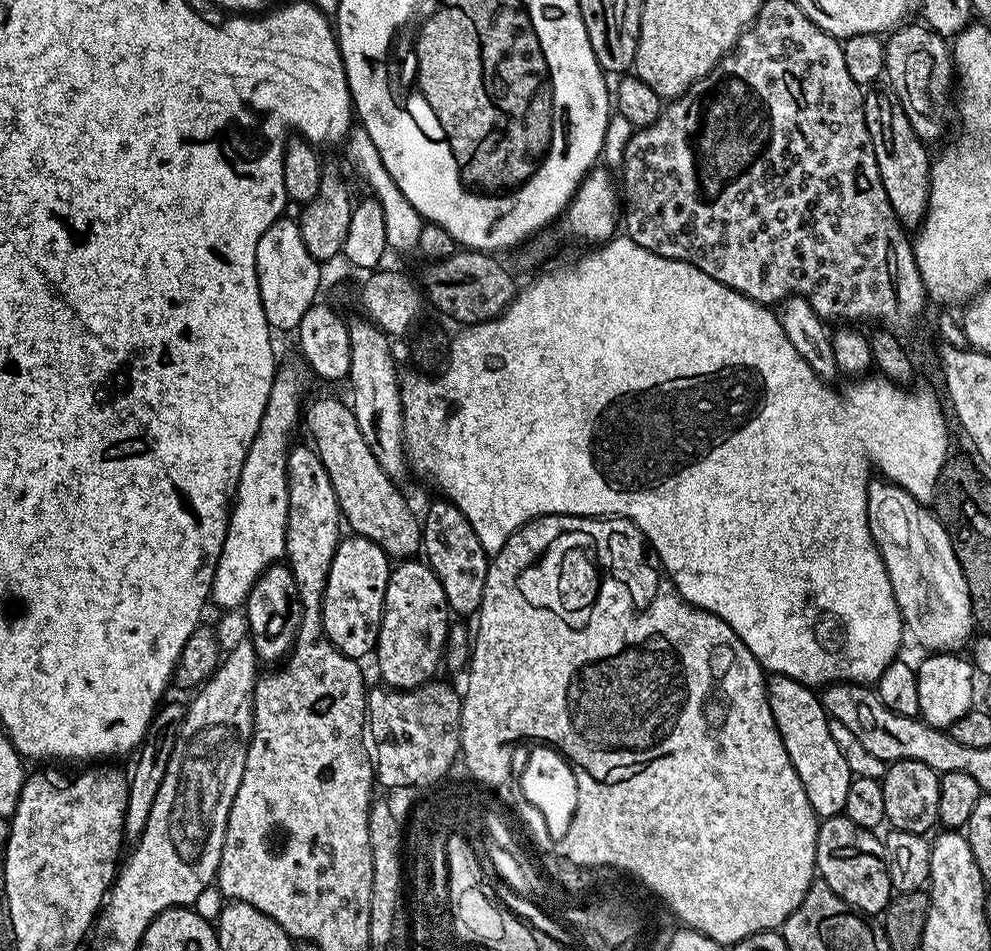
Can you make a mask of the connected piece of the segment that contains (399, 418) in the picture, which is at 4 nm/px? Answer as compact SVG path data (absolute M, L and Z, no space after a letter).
M354 318L348 320L348 333L350 334L350 370L346 377L346 384L352 387L352 400L350 399L350 407L354 414L354 418L358 422L358 430L362 432L362 437L366 438L366 444L370 446L371 453L374 454L375 458L378 460L379 465L382 466L384 471L387 472L387 476L392 480L400 482L403 481L405 474L408 474L406 453L404 451L404 411L402 410L402 402L400 401L400 390L402 387L401 381L398 379L396 381L396 371L398 371L398 365L396 364L394 358L390 354L391 339L388 333L382 331L377 324L372 323L371 320L367 318L359 318L360 320L354 320Z

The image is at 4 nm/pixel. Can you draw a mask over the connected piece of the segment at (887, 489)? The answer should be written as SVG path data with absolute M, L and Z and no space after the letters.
M882 478L869 481L867 490L867 520L871 538L879 550L900 615L904 619L909 635L924 648L936 654L961 651L971 641L974 634L975 618L969 596L968 582L964 578L960 562L954 552L952 542L944 525L933 511L904 488Z

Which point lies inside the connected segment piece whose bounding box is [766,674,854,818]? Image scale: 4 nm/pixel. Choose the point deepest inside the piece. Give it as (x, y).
(800, 718)

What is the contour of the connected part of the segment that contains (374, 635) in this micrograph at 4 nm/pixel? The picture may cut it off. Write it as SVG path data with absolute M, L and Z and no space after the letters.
M355 534L345 535L341 539L330 562L320 613L324 633L342 654L361 658L375 649L380 633L380 619L384 616L384 595L389 571L390 557L377 544Z

